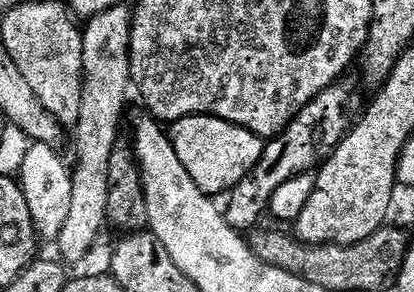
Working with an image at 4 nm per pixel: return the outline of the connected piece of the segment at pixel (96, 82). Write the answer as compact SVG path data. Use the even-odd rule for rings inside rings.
M106 16L92 17L86 21L83 28L83 88L81 98L81 110L78 122L74 125L73 132L77 136L77 150L79 158L77 166L72 169L72 186L70 213L63 225L63 230L57 241L59 255L64 263L68 265L83 261L96 242L103 226L106 227L107 201L110 193L110 162L111 154L119 143L119 124L125 108L127 92L132 85L130 74L130 30L132 19L105 18Z

